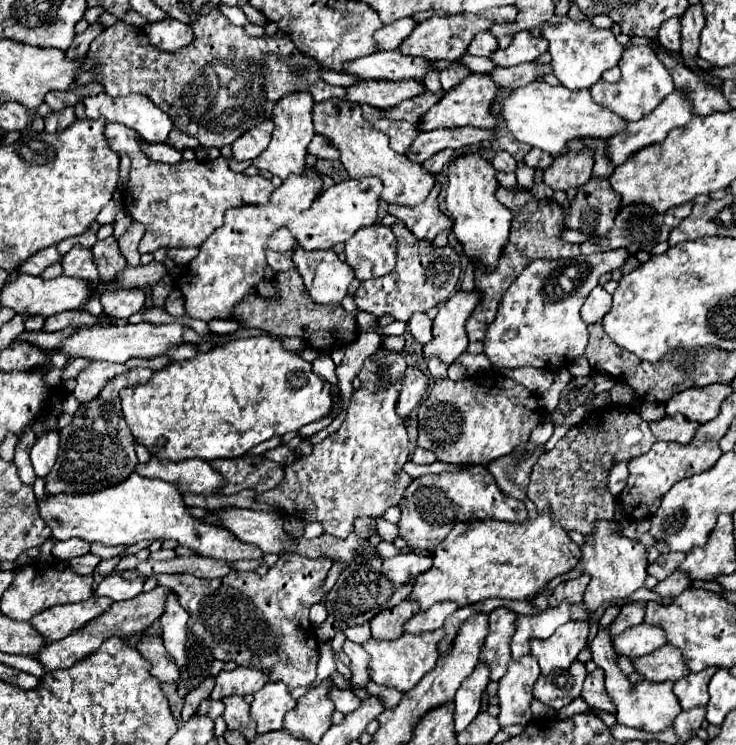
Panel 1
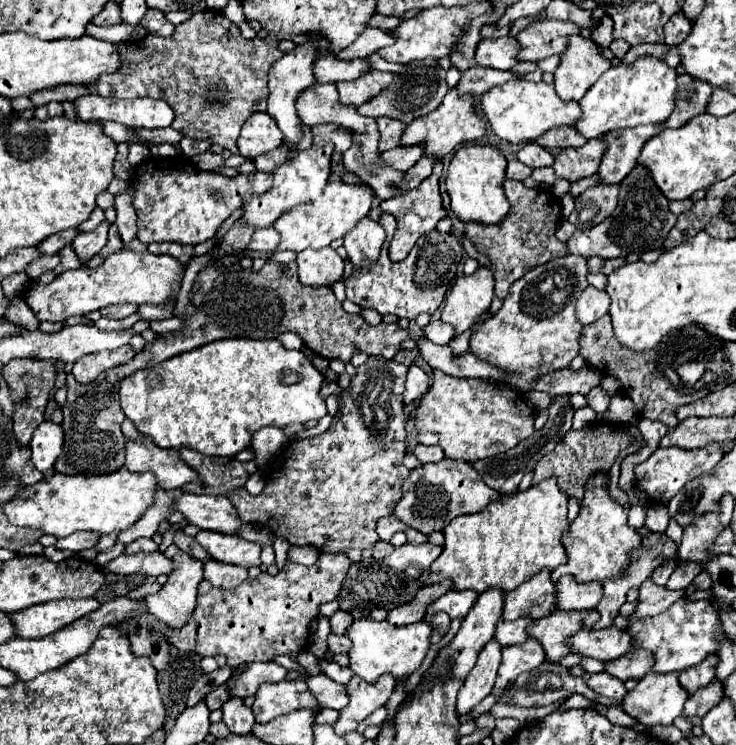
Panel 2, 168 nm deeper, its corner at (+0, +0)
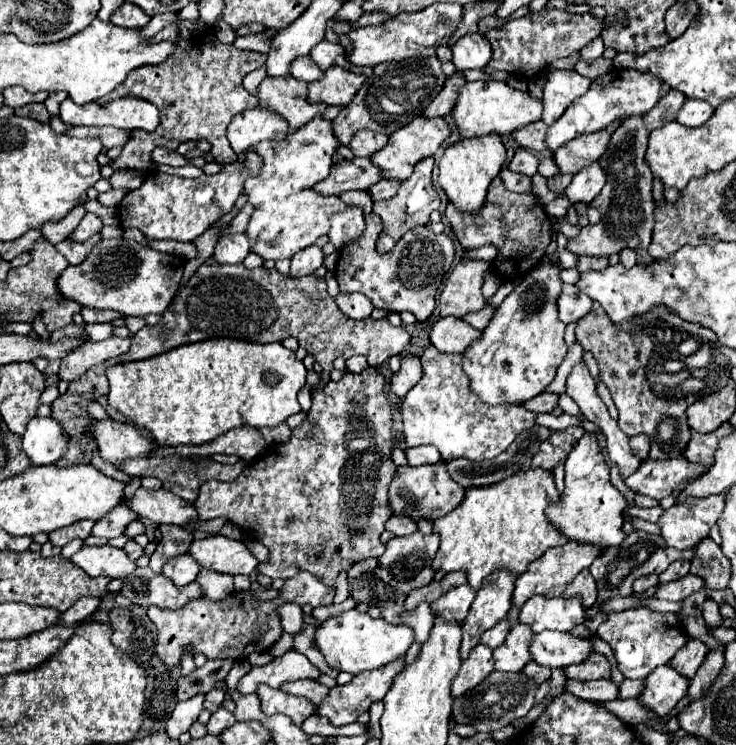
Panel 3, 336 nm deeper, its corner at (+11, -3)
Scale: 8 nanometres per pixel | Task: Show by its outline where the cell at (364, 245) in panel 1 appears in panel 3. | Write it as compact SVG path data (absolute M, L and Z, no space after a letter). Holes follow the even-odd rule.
M347 206L345 212L333 214L331 230L327 236L337 250L357 242L361 234L365 234L365 220L363 220L363 210L359 206Z

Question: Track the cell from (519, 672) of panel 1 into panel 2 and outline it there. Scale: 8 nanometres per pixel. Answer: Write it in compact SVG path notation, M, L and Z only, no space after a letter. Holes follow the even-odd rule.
M526 639L526 643L522 645L512 645L512 647L504 647L504 657L502 657L502 665L498 669L498 679L496 679L496 691L504 691L506 687L512 685L512 681L524 673L524 671L532 671L536 669L540 663L544 663L546 655L544 649L540 647L538 639Z

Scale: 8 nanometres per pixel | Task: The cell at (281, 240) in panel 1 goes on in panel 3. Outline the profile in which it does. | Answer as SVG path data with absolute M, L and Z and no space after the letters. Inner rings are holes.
M231 234L217 242L213 258L219 264L239 264L247 258L249 252L251 252L251 244L247 234Z

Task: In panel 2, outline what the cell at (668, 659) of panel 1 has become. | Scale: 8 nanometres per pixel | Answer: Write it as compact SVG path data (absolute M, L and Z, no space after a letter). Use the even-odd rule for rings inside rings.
M632 649L626 655L622 655L620 659L608 661L606 663L606 673L626 681L626 679L642 679L646 673L650 673L654 661L652 661L652 653L650 651L638 651Z

